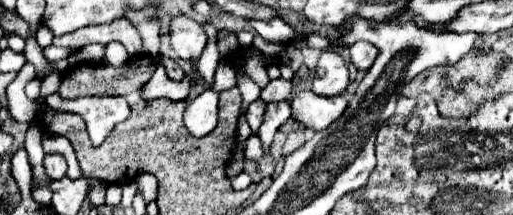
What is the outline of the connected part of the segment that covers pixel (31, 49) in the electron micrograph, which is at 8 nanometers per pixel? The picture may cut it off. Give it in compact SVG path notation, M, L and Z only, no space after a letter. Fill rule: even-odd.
M29 34L29 38L27 38L23 54L25 54L25 58L37 68L37 72L43 72L45 76L49 76L49 74L53 72L53 70L49 68L49 62L45 60L45 56L43 56L43 52L41 52L41 46L37 44L37 40L35 40L33 34Z

